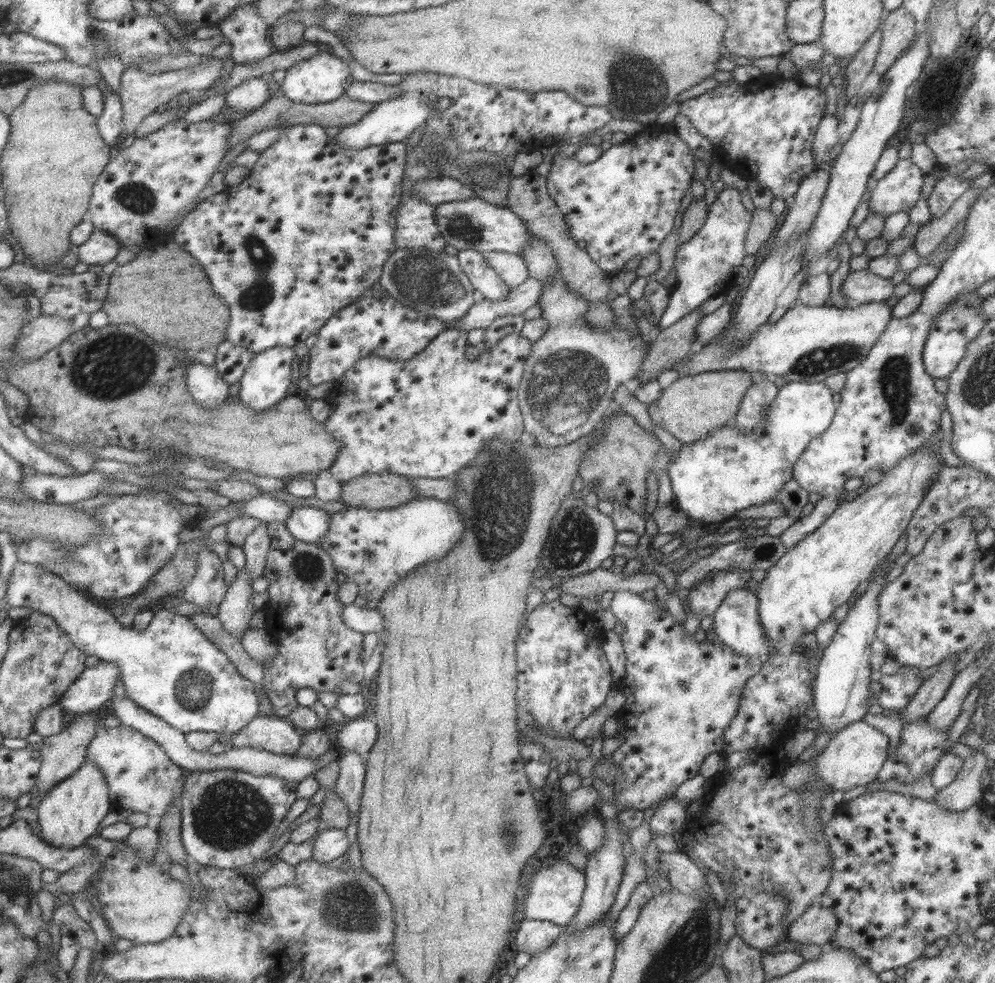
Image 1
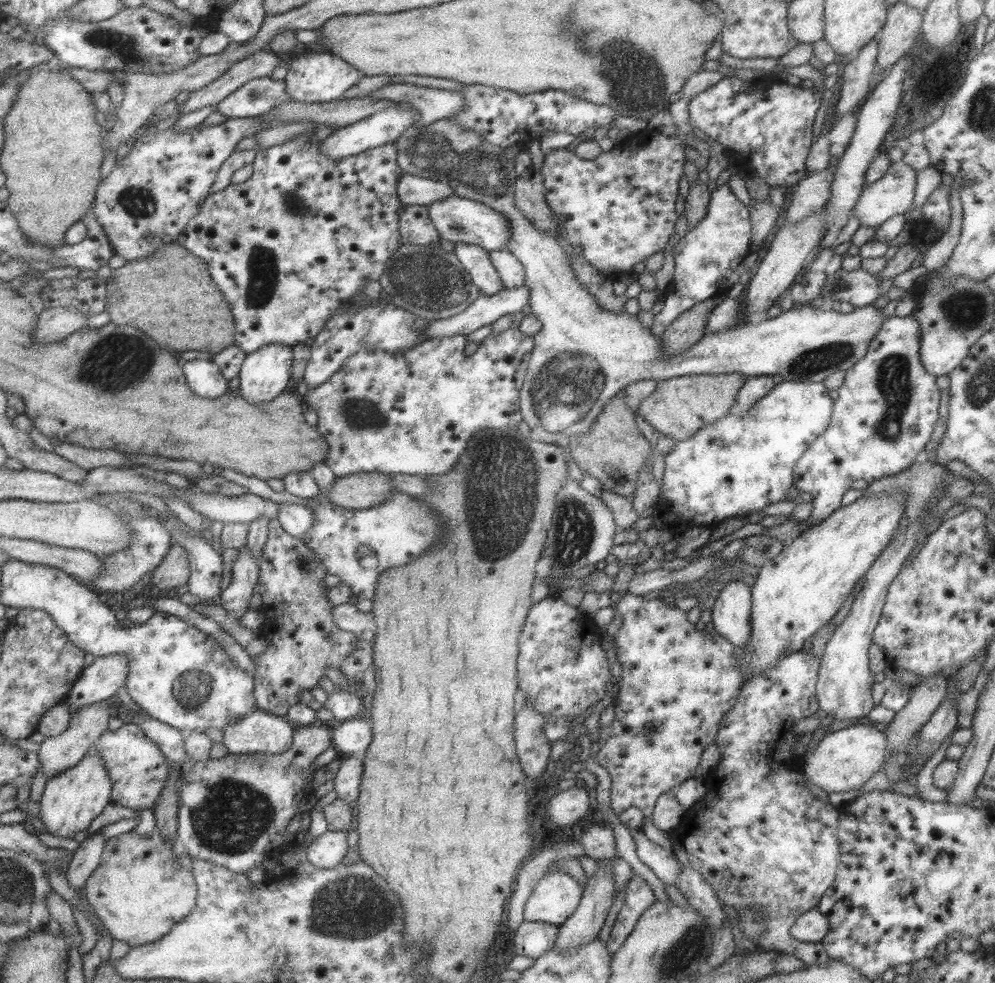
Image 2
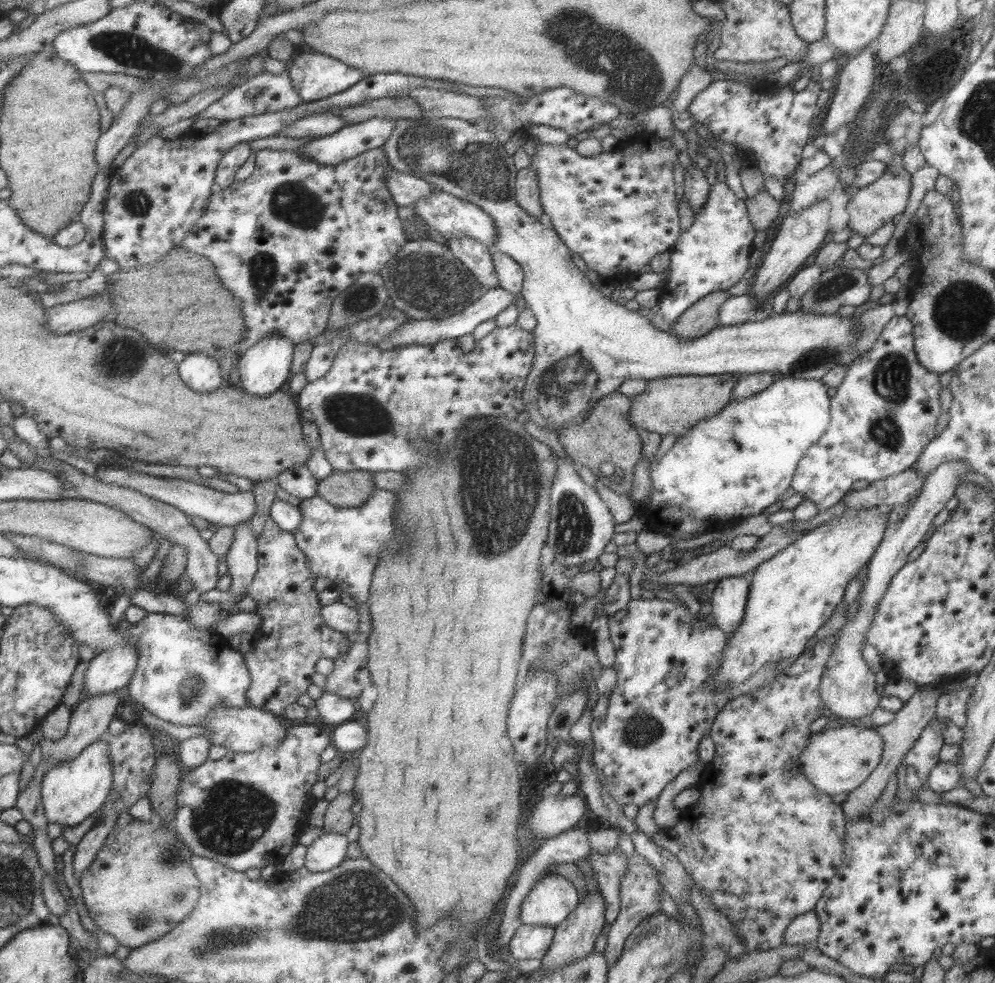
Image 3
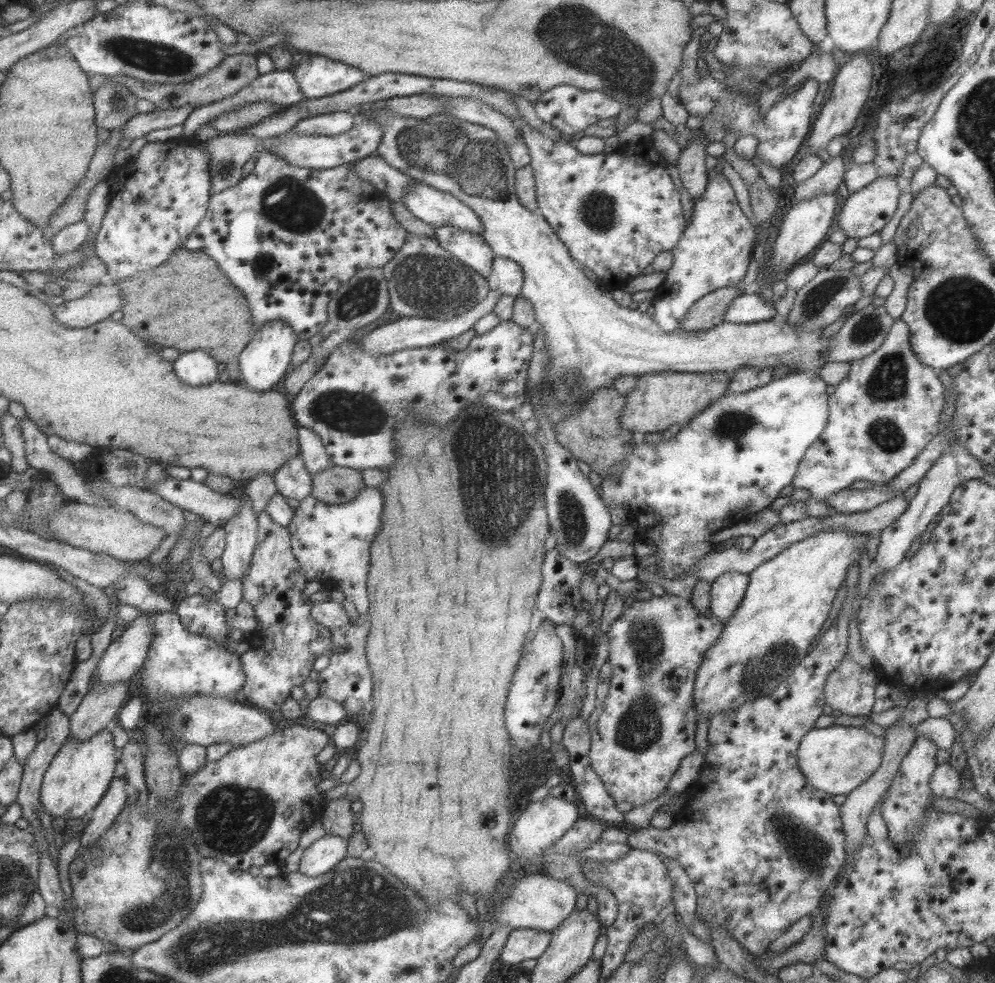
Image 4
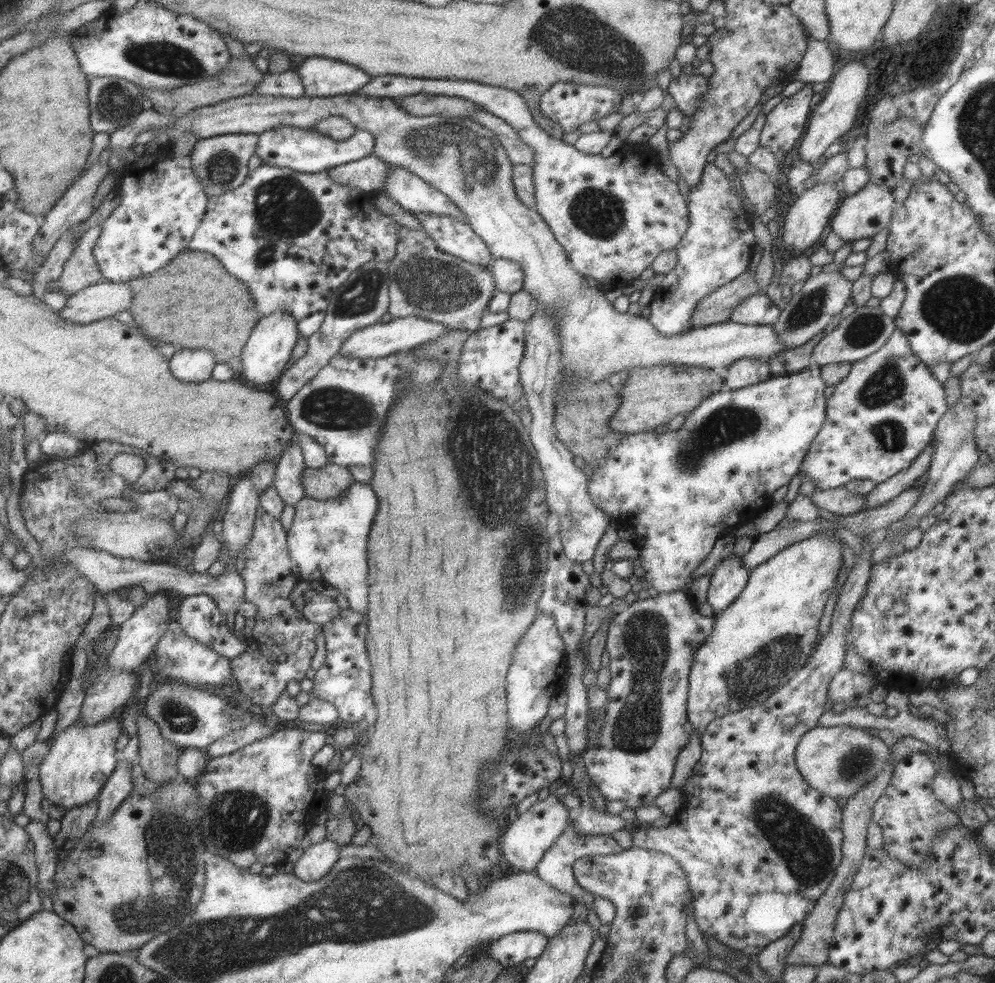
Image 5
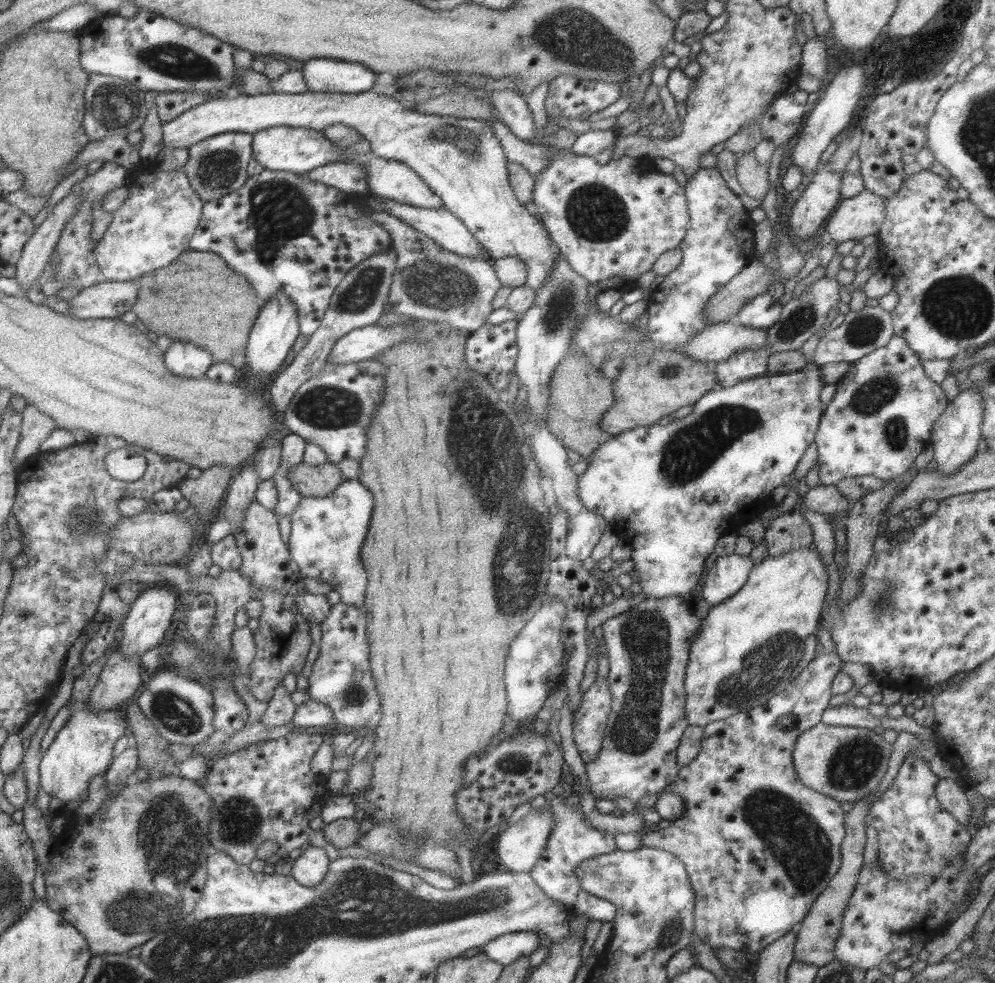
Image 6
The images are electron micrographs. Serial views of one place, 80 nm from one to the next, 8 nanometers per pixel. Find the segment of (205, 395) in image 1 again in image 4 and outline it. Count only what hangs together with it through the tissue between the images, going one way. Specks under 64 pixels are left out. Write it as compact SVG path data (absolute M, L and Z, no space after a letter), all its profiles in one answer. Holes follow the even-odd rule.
M201 350L183 352L175 362L173 370L180 382L189 386L205 386L217 382L217 362Z

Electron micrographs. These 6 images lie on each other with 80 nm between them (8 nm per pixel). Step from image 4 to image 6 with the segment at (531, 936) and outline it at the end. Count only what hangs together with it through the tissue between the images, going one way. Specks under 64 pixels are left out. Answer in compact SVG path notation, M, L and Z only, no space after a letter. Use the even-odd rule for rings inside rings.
M521 931L505 933L484 944L480 950L489 960L502 966L508 965L520 956L531 954L539 948L536 932Z

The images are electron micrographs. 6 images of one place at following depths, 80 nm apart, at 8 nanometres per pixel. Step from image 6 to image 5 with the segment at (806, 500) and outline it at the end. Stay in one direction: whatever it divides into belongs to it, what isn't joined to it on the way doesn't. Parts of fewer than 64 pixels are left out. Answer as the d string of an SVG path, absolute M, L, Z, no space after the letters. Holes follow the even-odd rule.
M842 486L832 489L815 489L809 497L813 506L835 515L853 515L861 511L865 504L865 495L857 496Z

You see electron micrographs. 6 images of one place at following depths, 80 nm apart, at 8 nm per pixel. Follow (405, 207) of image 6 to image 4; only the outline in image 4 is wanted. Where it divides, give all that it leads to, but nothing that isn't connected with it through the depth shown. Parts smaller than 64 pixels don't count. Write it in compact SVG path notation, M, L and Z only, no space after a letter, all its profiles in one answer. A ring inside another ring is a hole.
M449 225L433 228L433 234L441 248L447 250L453 258L458 258L463 264L473 268L487 280L494 256L482 235Z

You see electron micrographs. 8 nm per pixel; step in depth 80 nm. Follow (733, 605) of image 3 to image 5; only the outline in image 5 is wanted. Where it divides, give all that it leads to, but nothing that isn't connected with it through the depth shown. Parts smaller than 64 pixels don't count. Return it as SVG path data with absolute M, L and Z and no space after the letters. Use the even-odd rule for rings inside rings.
M729 557L719 561L713 567L709 577L706 601L715 613L728 607L737 598L746 585L748 573L749 570Z

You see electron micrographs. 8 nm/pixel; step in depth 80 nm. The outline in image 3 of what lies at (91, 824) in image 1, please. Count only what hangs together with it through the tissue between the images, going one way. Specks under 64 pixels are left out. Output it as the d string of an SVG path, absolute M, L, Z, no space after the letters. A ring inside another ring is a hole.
M96 740L81 749L71 760L51 766L43 775L40 797L48 822L62 826L79 824L93 812L99 812L112 790L112 764L106 740Z

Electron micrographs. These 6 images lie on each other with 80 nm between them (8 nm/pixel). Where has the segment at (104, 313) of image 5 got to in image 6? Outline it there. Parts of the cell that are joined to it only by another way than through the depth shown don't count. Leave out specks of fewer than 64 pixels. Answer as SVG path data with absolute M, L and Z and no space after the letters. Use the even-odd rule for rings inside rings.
M101 280L93 286L82 288L77 296L68 302L66 314L78 319L119 318L121 314L131 311L137 298L137 285L134 281L115 282Z

